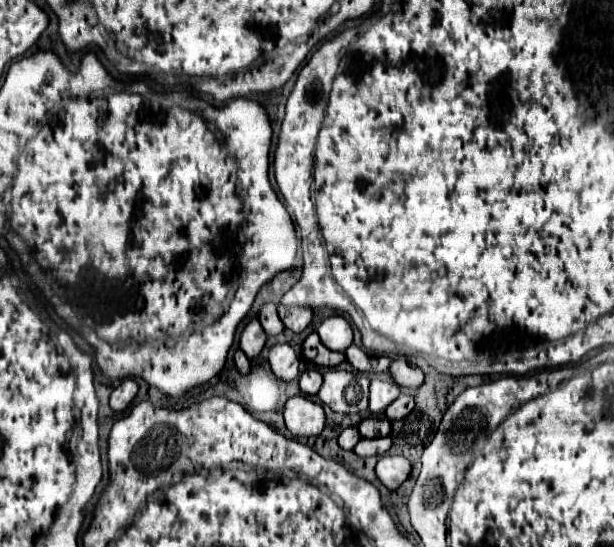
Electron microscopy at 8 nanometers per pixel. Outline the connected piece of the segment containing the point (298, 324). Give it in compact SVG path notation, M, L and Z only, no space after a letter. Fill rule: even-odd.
M279 306L279 318L285 328L293 332L303 332L313 318L313 310L309 306Z

